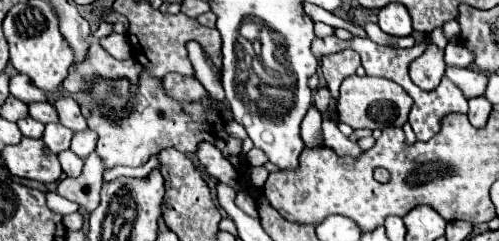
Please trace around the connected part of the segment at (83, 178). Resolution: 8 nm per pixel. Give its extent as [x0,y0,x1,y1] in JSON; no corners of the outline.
[57,153,105,213]

